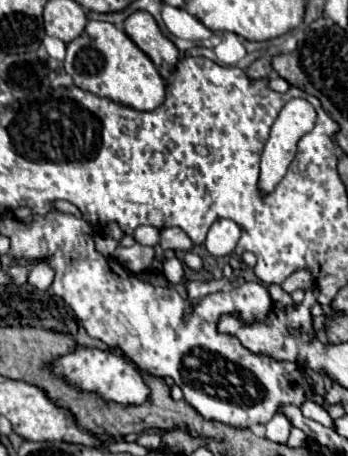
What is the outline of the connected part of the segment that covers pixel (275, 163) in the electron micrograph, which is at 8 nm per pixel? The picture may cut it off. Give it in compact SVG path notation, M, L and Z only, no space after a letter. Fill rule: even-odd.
M291 99L279 113L277 121L273 123L271 127L271 137L269 141L265 143L265 149L263 149L263 155L261 155L261 175L259 175L258 187L261 195L267 195L271 193L277 183L285 177L291 161L295 159L295 153L297 153L297 141L309 133L313 127L315 127L315 109L311 107L309 101L305 99Z

